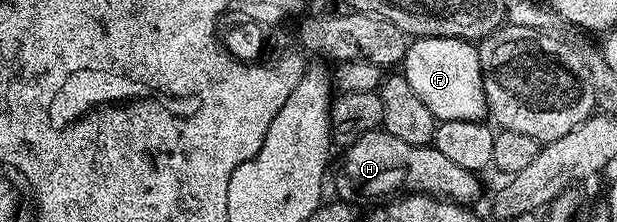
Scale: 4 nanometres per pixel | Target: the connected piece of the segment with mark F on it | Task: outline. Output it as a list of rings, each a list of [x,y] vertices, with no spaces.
[[[446,37],[413,38],[404,55],[402,74],[410,81],[410,89],[426,101],[426,109],[430,109],[436,120],[478,123],[489,118],[480,53],[475,42]]]

